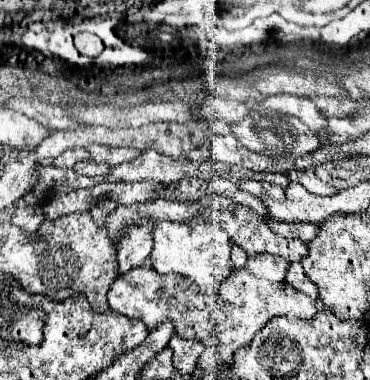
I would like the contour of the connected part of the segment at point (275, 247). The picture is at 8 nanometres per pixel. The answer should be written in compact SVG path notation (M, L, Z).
M237 205L237 207L225 207L221 209L219 215L219 225L229 233L231 241L235 245L239 245L247 255L257 255L257 253L271 253L277 257L283 257L289 263L293 261L301 261L305 255L308 255L308 248L301 239L293 239L293 237L283 237L279 233L273 233L267 225L267 217L255 213L251 207L245 205Z

